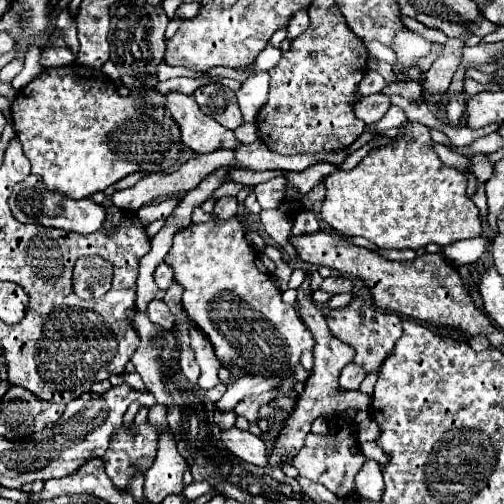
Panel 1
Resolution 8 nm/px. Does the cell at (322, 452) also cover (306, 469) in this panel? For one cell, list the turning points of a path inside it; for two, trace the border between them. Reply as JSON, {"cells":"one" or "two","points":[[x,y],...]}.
{"cells":"one","points":[[317,462]]}

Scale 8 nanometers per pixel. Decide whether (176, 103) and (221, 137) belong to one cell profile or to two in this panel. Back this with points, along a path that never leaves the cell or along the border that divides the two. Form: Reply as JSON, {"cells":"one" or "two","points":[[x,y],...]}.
{"cells":"one","points":[[195,123]]}

